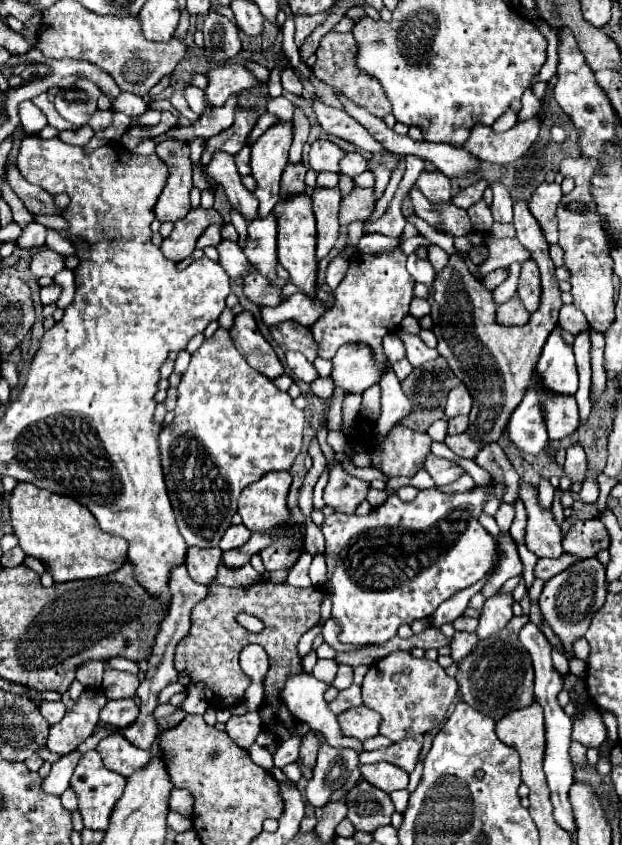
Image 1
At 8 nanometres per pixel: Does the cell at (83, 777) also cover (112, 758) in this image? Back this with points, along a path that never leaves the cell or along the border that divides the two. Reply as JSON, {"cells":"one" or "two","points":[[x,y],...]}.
{"cells":"two","points":[[96,750],[103,760],[103,765],[109,771],[119,773],[119,775],[123,775],[126,778]]}

